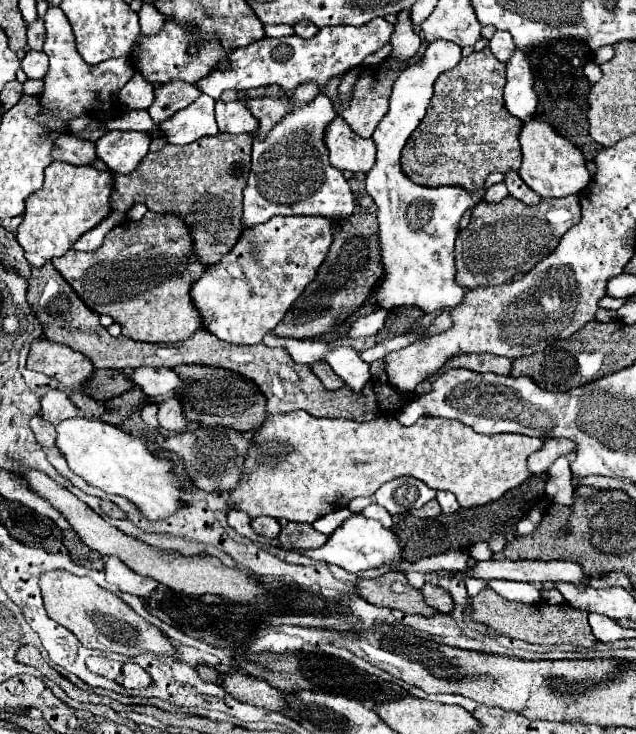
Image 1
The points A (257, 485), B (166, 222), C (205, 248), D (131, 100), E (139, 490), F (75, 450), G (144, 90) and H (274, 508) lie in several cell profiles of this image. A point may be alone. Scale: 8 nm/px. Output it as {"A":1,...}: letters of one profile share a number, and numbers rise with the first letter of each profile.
{"A":1,"B":2,"C":3,"D":4,"E":5,"F":5,"G":4,"H":1}

